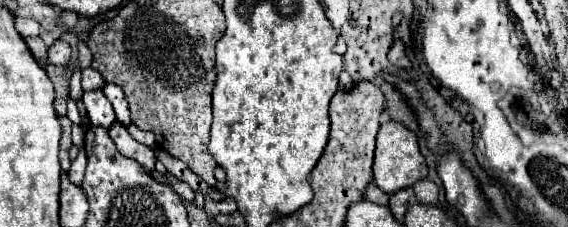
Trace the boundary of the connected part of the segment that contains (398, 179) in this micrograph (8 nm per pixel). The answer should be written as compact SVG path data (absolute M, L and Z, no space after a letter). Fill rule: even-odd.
M393 121L383 123L379 133L377 133L377 149L375 149L375 161L373 161L373 181L375 181L375 185L383 193L393 195L395 191L411 187L413 183L421 181L425 177L427 177L427 165L425 165L425 159L419 151L417 135L401 123L393 123Z

